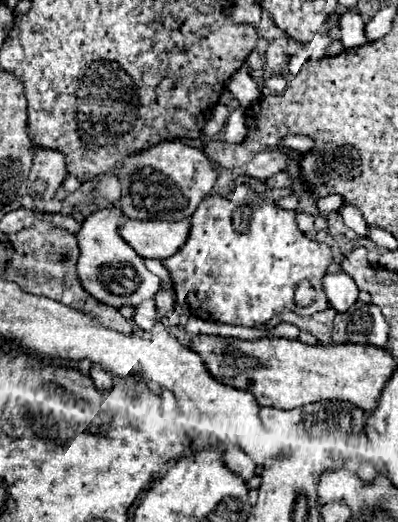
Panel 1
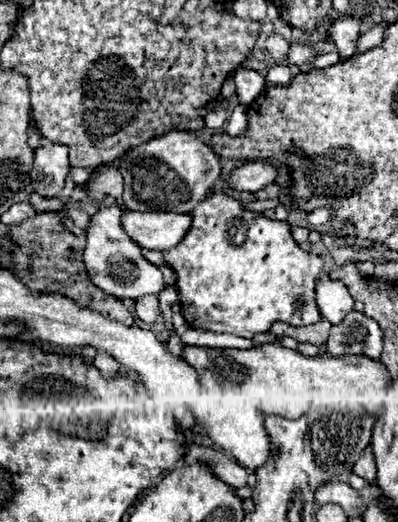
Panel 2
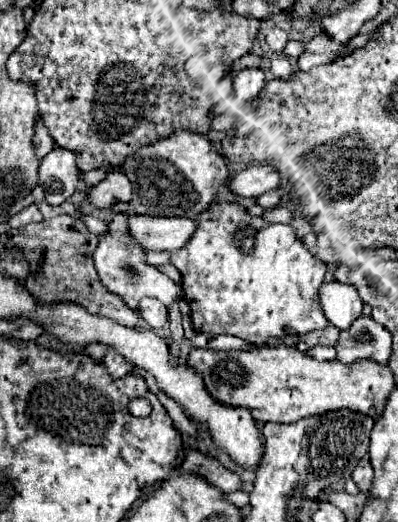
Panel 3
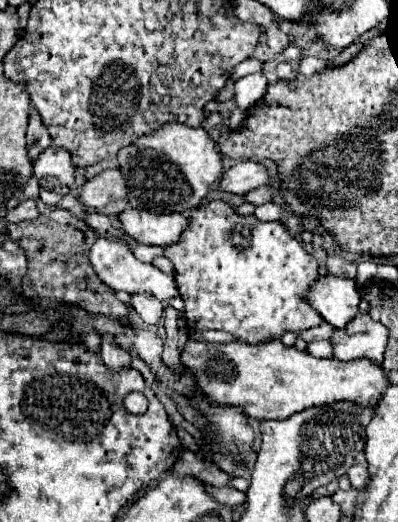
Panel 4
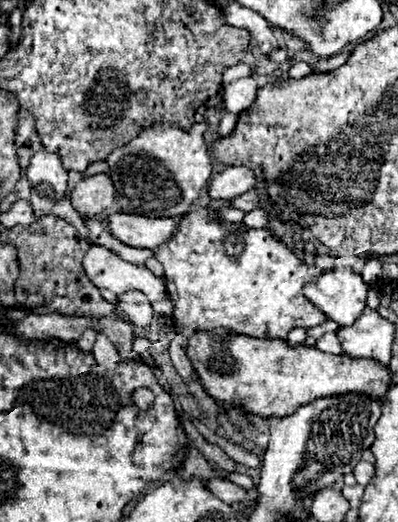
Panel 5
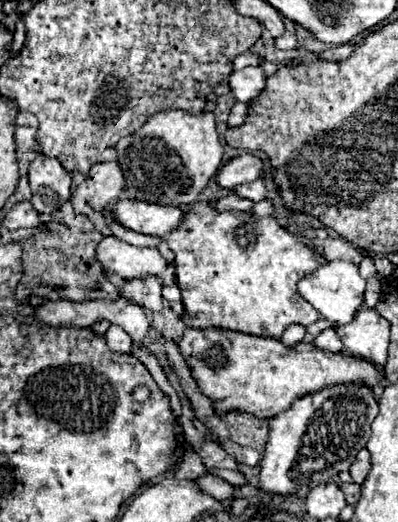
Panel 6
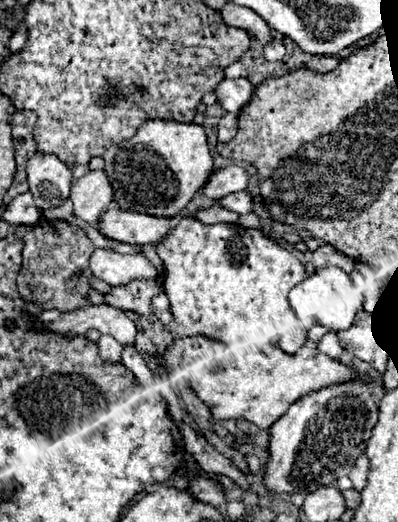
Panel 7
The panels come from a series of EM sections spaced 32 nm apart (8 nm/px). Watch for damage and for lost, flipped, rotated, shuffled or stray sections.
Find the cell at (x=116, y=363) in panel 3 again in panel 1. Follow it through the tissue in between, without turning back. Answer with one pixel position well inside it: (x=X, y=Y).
(x=103, y=381)

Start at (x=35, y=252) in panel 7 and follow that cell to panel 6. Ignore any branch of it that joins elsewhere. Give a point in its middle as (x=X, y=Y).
(x=65, y=267)

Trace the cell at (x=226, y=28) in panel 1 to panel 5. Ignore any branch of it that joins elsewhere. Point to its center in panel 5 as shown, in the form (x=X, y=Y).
(x=97, y=64)

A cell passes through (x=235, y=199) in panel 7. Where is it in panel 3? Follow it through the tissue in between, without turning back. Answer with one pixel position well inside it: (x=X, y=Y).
(x=269, y=200)

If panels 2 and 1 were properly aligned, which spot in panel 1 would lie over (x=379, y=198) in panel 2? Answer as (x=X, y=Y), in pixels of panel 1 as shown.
(x=383, y=188)

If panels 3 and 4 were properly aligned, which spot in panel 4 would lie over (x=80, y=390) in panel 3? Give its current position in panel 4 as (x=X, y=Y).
(x=76, y=386)

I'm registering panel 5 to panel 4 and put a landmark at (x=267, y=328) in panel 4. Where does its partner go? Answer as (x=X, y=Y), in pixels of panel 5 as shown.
(x=274, y=324)

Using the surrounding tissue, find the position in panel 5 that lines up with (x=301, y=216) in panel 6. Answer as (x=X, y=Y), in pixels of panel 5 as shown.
(x=289, y=228)

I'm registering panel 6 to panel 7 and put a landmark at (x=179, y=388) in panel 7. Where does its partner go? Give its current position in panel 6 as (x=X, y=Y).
(x=181, y=385)

